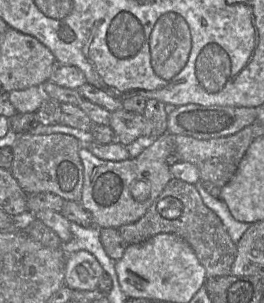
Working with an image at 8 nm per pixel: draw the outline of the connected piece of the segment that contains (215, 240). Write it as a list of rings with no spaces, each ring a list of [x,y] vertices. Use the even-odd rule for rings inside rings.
[[[174,177],[144,216],[134,223],[120,226],[118,230],[128,244],[144,242],[160,233],[175,234],[183,238],[205,268],[207,278],[230,275],[237,255],[237,244],[232,241],[217,214],[204,204],[196,186]]]

